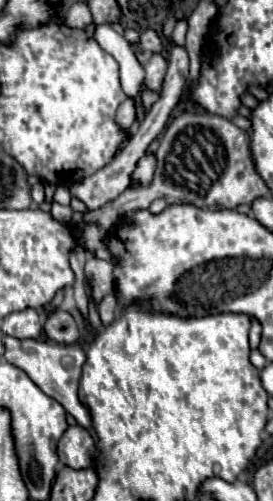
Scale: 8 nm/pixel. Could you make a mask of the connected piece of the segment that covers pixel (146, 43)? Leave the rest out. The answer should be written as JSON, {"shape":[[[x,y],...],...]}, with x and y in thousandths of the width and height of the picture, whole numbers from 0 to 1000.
{"shape":[[[542,58],[542,62],[527,62],[513,70],[513,86],[491,90],[484,98],[505,110],[505,122],[513,126],[535,126],[557,106],[586,106],[593,102],[593,74],[571,62]]]}

